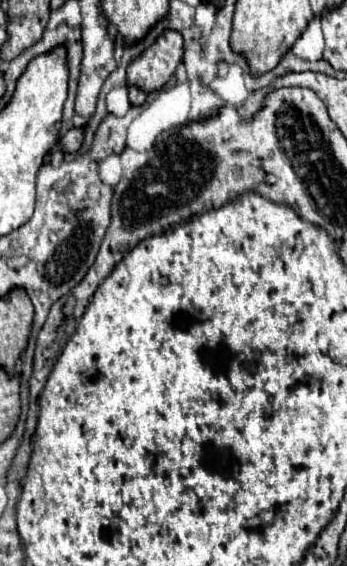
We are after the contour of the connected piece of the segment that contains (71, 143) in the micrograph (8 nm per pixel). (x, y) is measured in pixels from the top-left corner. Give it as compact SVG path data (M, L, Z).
M72 127L64 137L60 137L58 147L62 153L76 153L82 145L82 139L84 139L82 127Z

